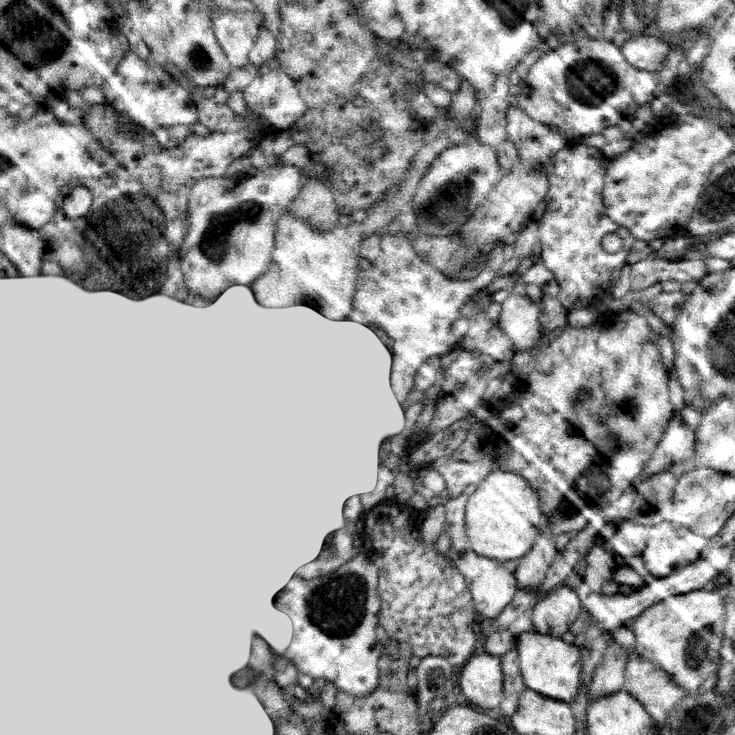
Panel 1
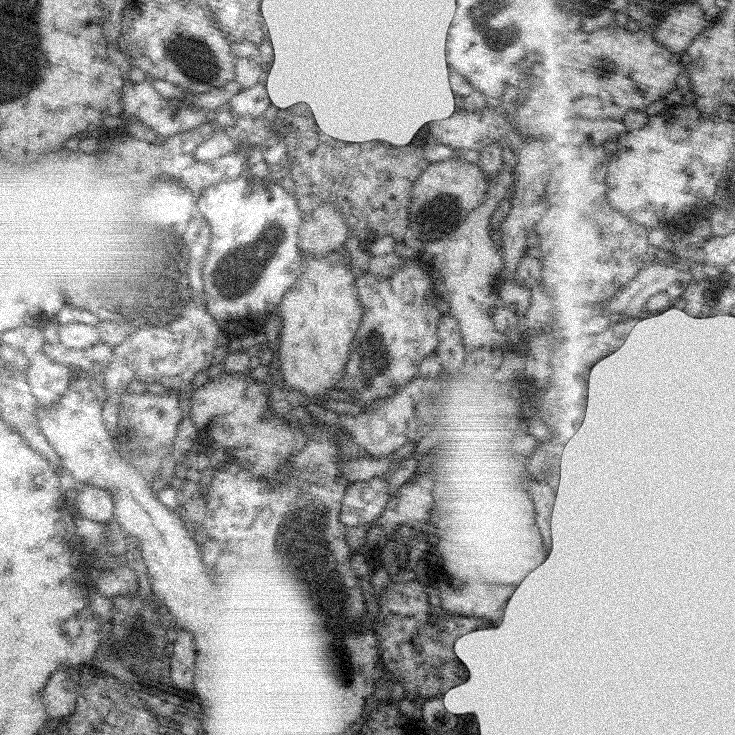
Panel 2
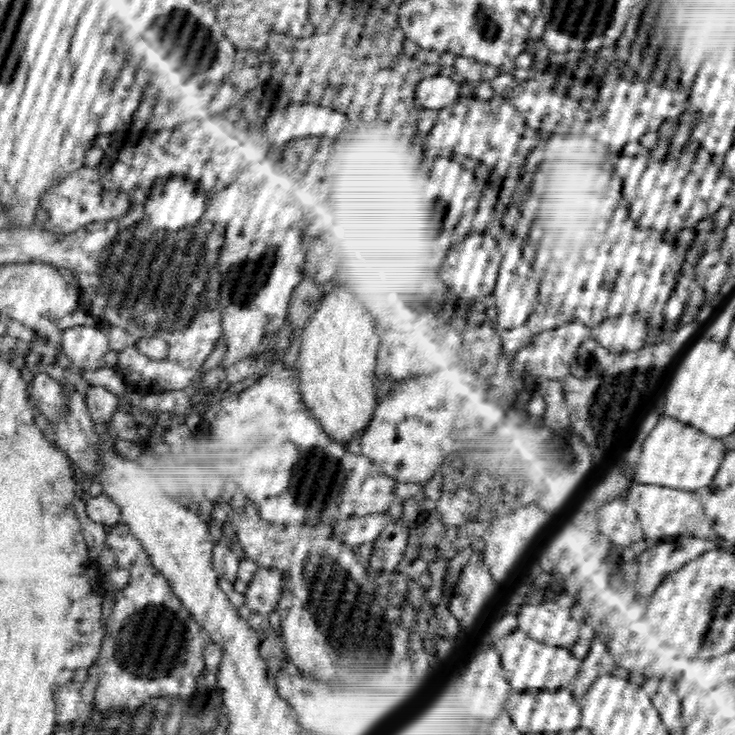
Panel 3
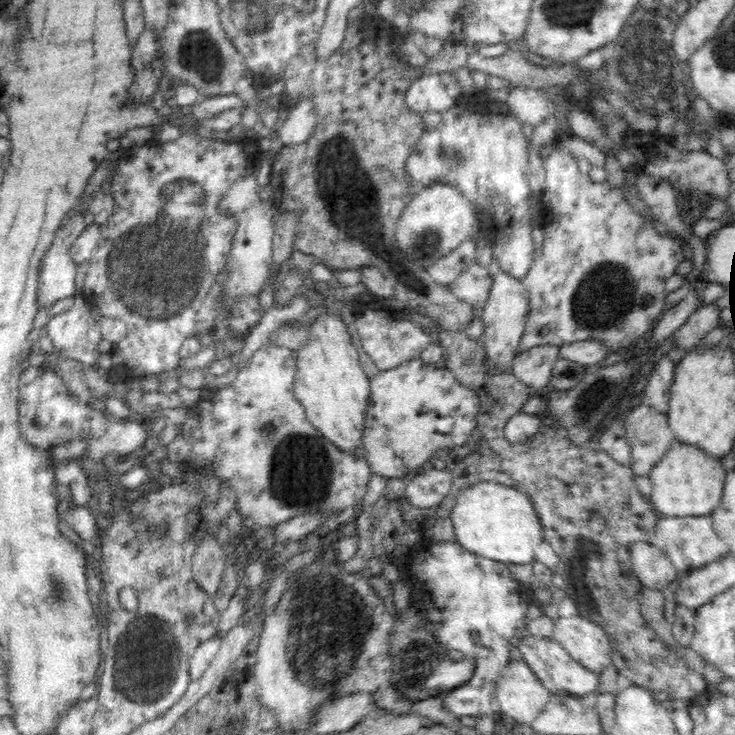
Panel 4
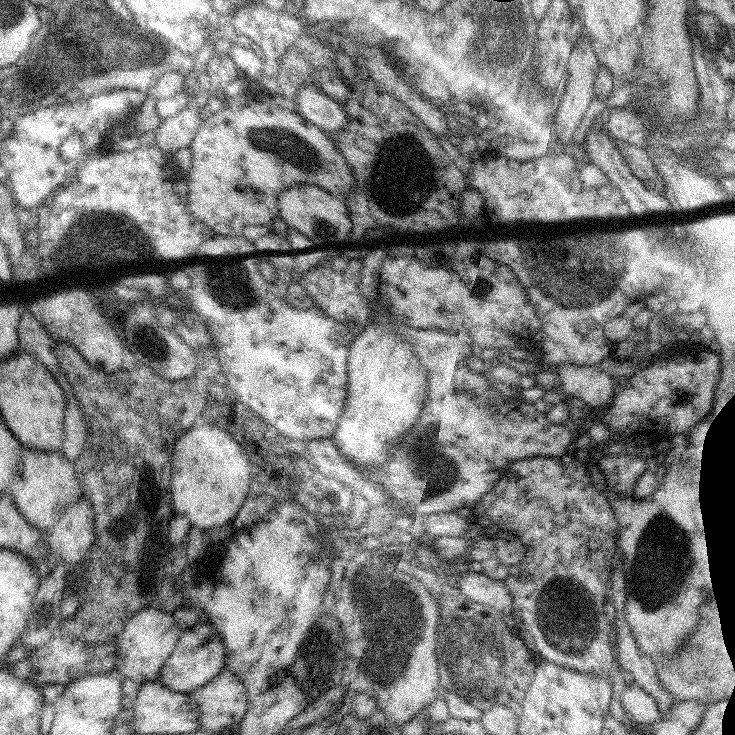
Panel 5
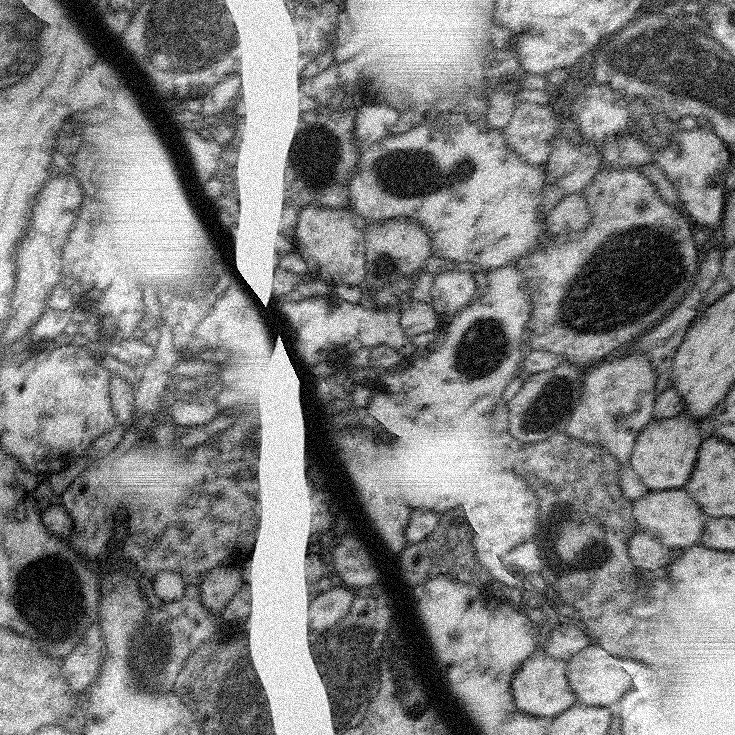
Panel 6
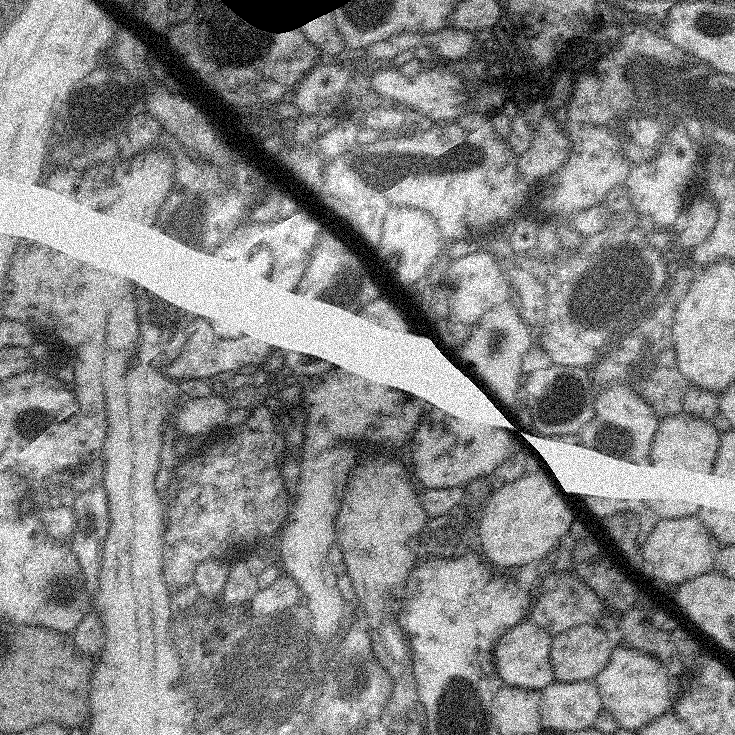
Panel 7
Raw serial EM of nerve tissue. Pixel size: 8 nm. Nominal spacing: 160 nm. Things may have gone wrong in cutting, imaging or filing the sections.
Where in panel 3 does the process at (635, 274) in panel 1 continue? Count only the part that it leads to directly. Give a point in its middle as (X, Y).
(629, 332)

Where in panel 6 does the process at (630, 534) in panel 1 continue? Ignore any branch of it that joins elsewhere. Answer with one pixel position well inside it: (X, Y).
(648, 553)

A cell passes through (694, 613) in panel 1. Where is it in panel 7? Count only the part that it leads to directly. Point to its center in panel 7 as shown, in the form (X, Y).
(707, 615)

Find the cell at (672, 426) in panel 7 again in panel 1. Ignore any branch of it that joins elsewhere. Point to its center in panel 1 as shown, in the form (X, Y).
(706, 502)

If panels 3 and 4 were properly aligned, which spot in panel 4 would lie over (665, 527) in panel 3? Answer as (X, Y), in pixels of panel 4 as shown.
(689, 560)

